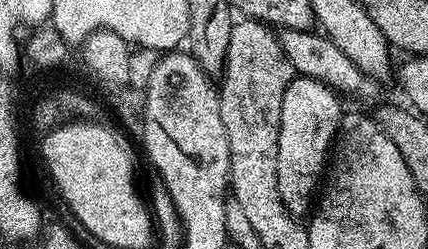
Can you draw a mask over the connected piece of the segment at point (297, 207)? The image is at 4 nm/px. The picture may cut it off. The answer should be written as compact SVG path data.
M294 77L293 82L285 89L279 124L277 171L281 199L294 216L310 213L315 191L326 173L343 117L341 102L337 98L340 98L338 91L314 78Z

